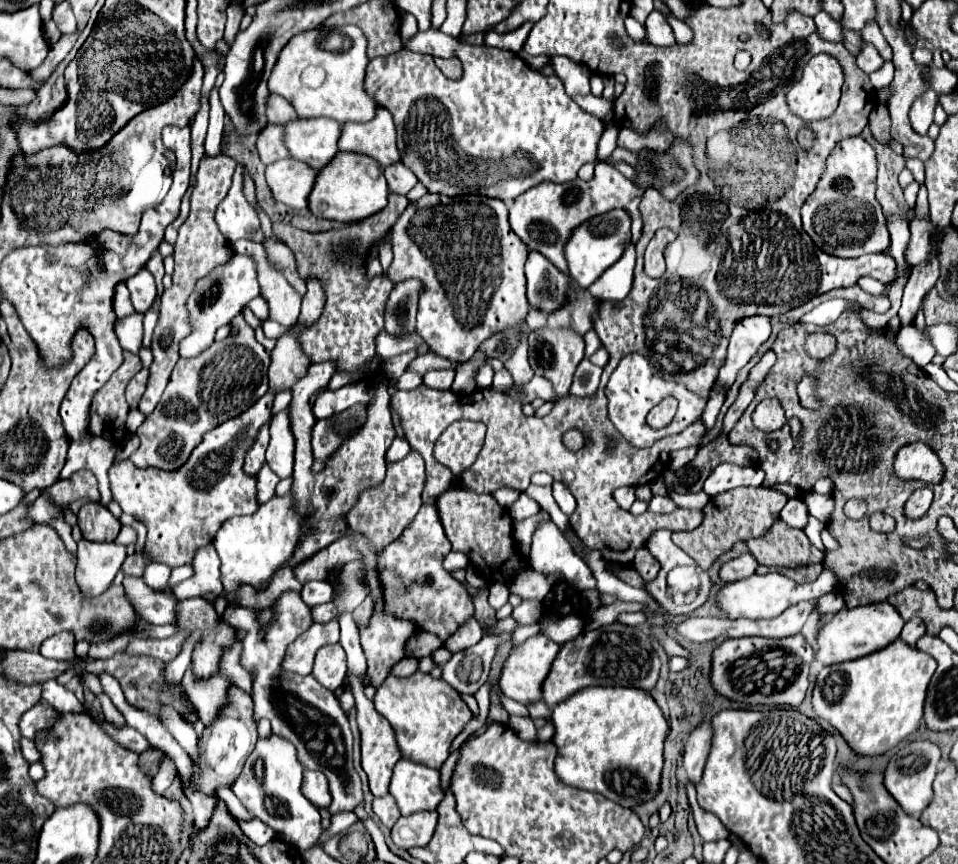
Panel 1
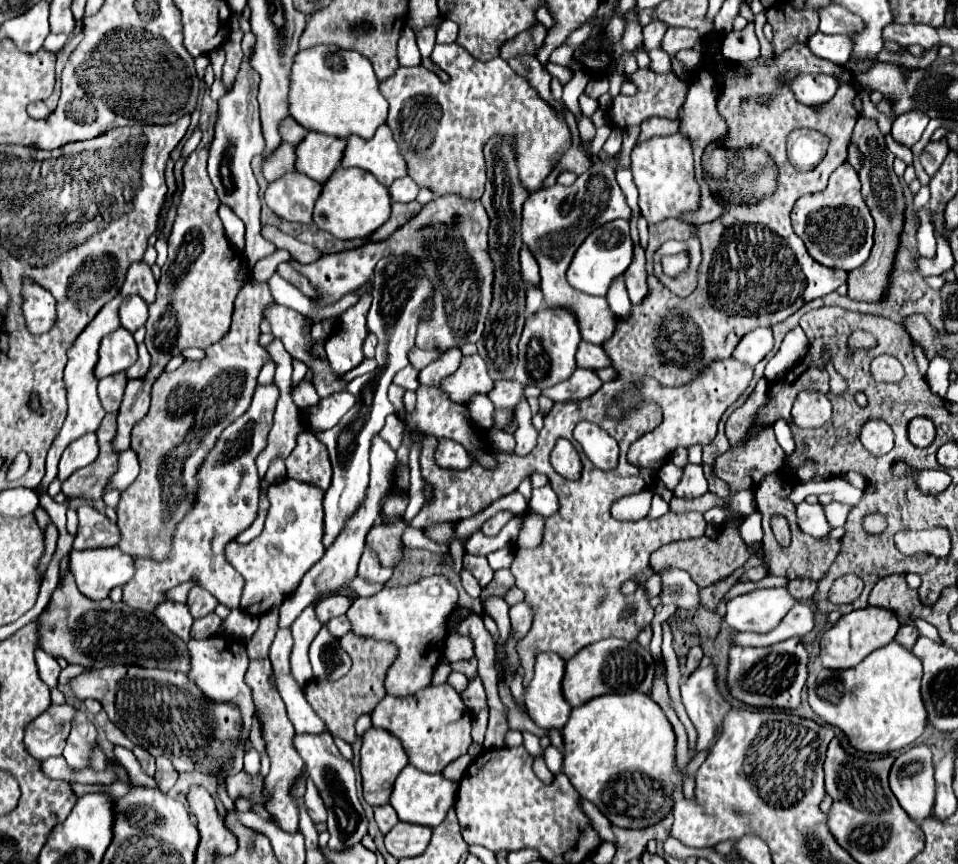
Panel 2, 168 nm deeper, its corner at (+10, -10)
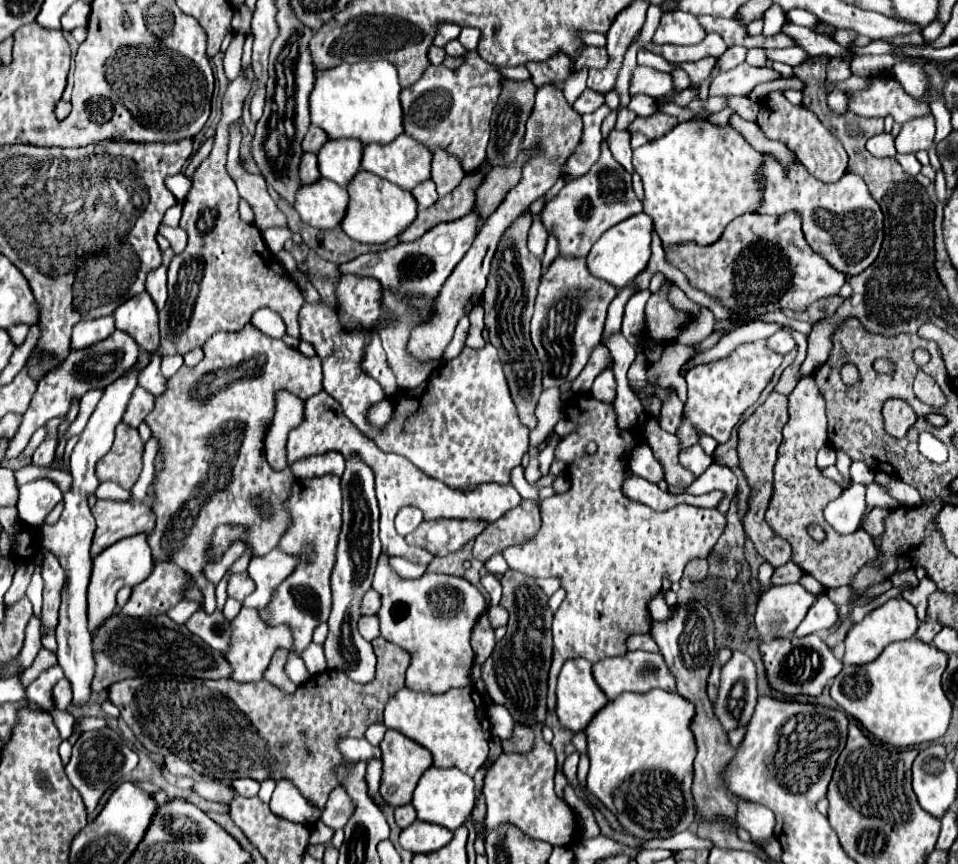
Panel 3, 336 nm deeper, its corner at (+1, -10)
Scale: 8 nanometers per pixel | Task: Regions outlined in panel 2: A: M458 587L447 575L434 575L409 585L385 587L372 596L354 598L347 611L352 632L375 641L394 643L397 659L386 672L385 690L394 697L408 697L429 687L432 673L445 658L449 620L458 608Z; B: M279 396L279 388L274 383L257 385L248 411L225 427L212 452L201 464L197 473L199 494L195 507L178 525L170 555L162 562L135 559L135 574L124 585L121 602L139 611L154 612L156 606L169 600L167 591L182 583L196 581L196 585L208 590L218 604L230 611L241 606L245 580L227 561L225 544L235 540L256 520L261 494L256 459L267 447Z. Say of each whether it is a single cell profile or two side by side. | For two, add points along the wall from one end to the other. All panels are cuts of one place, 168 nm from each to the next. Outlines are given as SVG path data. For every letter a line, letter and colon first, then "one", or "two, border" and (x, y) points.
A: one
B: one

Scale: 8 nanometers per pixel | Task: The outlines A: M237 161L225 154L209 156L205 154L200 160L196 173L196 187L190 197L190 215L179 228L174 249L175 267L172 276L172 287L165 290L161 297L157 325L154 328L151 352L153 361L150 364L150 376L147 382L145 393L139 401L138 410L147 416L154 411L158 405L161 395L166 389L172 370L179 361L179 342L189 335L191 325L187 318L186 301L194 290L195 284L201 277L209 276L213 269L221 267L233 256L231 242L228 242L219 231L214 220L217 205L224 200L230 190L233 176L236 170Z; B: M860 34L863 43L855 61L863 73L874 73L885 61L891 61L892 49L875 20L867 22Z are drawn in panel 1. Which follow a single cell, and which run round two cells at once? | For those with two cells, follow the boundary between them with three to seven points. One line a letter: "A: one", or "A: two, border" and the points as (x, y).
A: one
B: two, border (863, 42), (870, 44), (884, 61)

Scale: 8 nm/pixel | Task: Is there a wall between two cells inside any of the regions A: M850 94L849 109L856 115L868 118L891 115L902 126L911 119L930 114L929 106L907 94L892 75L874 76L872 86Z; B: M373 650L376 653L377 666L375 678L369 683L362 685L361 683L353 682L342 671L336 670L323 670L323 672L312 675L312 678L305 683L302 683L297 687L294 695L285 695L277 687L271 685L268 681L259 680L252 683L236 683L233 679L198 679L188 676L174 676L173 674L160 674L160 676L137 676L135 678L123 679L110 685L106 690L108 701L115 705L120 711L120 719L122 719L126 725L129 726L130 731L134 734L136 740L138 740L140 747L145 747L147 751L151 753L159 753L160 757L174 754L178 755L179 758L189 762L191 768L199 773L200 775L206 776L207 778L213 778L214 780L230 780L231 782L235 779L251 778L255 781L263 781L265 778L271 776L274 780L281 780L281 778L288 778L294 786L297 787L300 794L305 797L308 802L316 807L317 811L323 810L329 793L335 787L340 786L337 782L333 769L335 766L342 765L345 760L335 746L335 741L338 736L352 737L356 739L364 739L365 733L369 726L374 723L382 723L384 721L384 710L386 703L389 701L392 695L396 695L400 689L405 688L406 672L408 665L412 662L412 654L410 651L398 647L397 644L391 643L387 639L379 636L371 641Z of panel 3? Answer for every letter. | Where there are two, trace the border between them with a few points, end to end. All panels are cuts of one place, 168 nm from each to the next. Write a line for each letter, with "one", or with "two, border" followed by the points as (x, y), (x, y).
A: one
B: one

